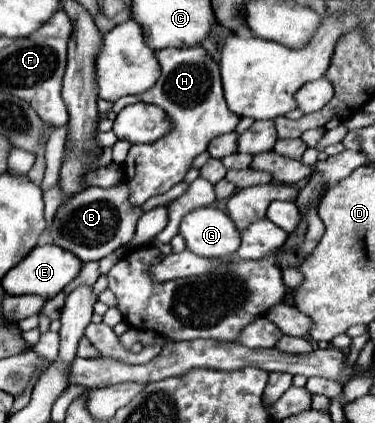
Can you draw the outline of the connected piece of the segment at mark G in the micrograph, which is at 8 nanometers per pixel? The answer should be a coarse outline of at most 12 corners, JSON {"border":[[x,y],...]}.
{"border":[[215,207],[185,215],[179,235],[191,253],[231,257],[241,235]]}

